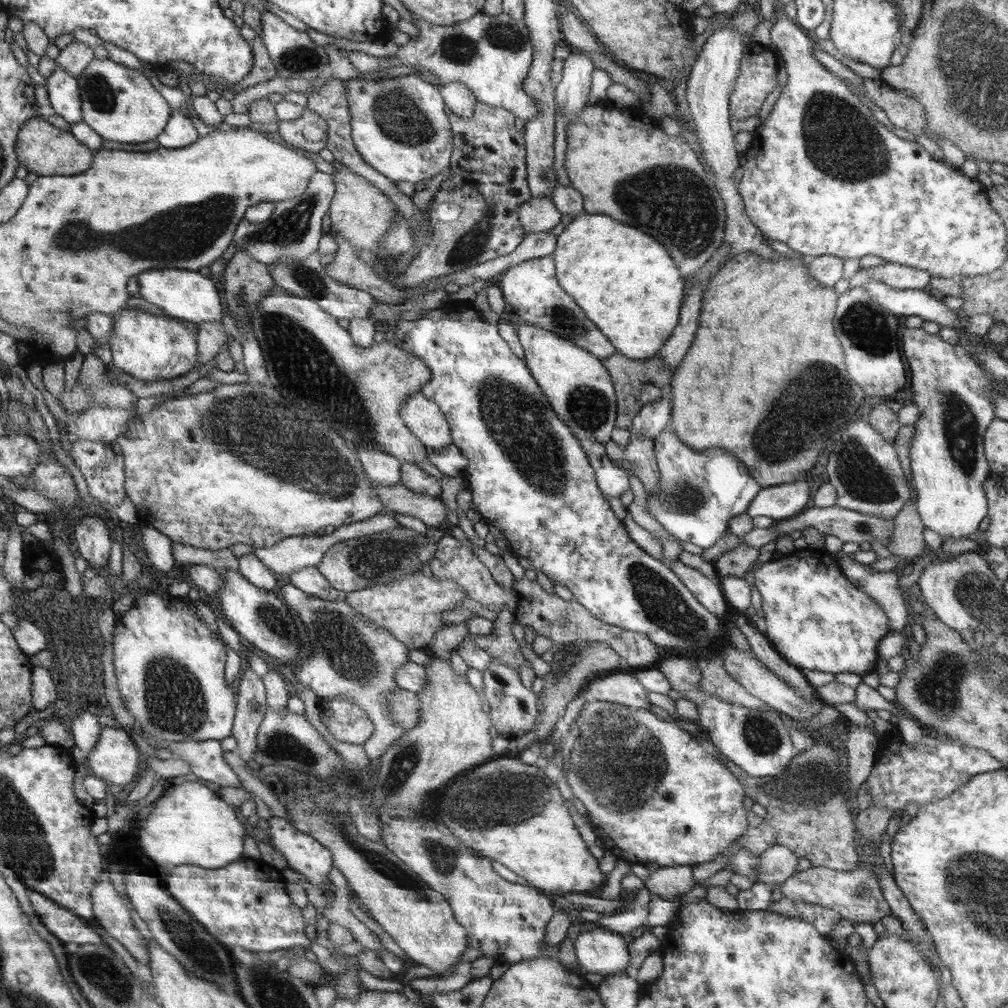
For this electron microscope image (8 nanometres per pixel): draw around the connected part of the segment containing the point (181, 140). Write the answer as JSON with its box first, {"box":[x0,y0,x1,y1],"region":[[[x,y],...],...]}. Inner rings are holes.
{"box":[156,109,200,149],"region":[[[174,109],[173,116],[165,126],[165,131],[156,138],[156,141],[160,147],[176,149],[187,148],[198,138],[200,136],[198,136],[196,128],[192,126],[192,122],[179,109]]]}

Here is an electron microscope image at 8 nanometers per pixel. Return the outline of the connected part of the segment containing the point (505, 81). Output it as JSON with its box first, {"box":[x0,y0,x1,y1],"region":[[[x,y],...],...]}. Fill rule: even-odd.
{"box":[384,11,538,122],"region":[[[481,11],[452,26],[436,26],[414,12],[411,14],[419,35],[400,46],[394,56],[384,58],[392,61],[392,67],[404,65],[416,70],[418,65],[438,76],[442,85],[462,82],[469,86],[478,101],[510,110],[525,122],[538,116],[537,100],[524,89],[536,48],[523,20],[514,19],[504,12],[494,16]]]}

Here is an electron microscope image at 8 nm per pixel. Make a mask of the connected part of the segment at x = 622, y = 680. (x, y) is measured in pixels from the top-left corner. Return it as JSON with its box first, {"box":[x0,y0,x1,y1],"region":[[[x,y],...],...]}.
{"box":[586,672,650,710],"region":[[[632,672],[596,677],[586,686],[586,691],[594,695],[596,701],[618,702],[638,710],[650,710],[647,690]]]}

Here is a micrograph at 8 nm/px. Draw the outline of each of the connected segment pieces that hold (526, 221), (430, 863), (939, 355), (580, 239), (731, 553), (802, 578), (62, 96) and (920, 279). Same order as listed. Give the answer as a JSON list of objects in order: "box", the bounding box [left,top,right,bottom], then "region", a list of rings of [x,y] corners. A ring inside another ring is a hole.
[{"box":[517,198,563,234],"region":[[[532,198],[517,212],[526,234],[551,230],[563,216],[551,198]]]},{"box":[380,817,554,964],"region":[[[394,817],[380,826],[381,842],[449,900],[457,921],[469,931],[470,947],[481,950],[484,957],[493,956],[511,964],[542,956],[549,921],[554,916],[548,896],[530,885],[504,880],[492,868],[490,859],[468,849],[446,828],[436,826],[433,818],[420,819],[417,822]]]},{"box":[902,327,1000,540],"region":[[[906,327],[906,330],[903,331],[903,342],[902,342],[902,352],[906,355],[906,362],[909,362],[909,367],[910,367],[910,384],[911,384],[911,391],[912,391],[912,404],[915,404],[918,409],[921,411],[922,415],[918,418],[918,420],[914,424],[914,434],[912,434],[912,446],[910,446],[910,471],[912,471],[912,487],[914,488],[914,502],[917,508],[917,511],[919,512],[922,524],[925,526],[925,528],[930,528],[930,530],[934,530],[942,536],[942,540],[946,540],[946,538],[952,538],[952,540],[958,540],[958,538],[968,538],[970,534],[974,534],[976,530],[978,530],[978,526],[980,526],[980,522],[986,518],[986,514],[988,514],[988,499],[986,499],[986,495],[984,494],[984,480],[988,478],[991,474],[990,467],[988,466],[988,461],[986,460],[985,457],[985,452],[984,452],[984,447],[983,447],[983,436],[984,433],[986,432],[986,429],[988,429],[988,425],[990,422],[994,420],[994,396],[998,396],[998,392],[995,387],[991,384],[991,380],[995,380],[996,382],[1000,383],[1000,380],[996,380],[988,370],[984,370],[980,364],[978,364],[978,361],[975,359],[974,355],[969,351],[969,349],[965,346],[964,342],[961,342],[958,345],[955,344],[950,344],[949,342],[946,342],[945,340],[942,340],[940,336],[937,334],[929,334],[928,332],[924,331],[922,327],[913,329],[913,328],[908,328]]]},{"box":[552,213,686,360],"region":[[[580,213],[572,222],[565,226],[562,233],[556,238],[556,248],[552,254],[552,258],[556,260],[557,280],[570,294],[574,294],[574,300],[578,302],[578,306],[582,306],[582,310],[586,310],[586,314],[590,314],[592,322],[598,322],[598,327],[601,329],[602,334],[609,338],[609,341],[617,348],[617,352],[627,356],[628,358],[636,360],[644,360],[652,358],[654,355],[659,354],[662,346],[672,336],[672,330],[678,326],[678,316],[680,316],[680,306],[684,300],[684,286],[686,282],[680,276],[680,270],[676,266],[676,262],[670,258],[668,250],[664,246],[660,246],[660,242],[644,232],[640,232],[638,228],[630,228],[618,219],[610,218],[610,215]]]},{"box":[713,544,759,578],"region":[[[740,544],[736,548],[728,548],[724,554],[720,554],[713,561],[718,577],[738,576],[738,578],[745,578],[748,570],[756,564],[759,552],[757,548],[750,548],[746,544]]]},{"box":[754,548,891,675],"region":[[[825,548],[796,549],[780,559],[766,561],[754,569],[755,586],[762,597],[761,609],[767,621],[765,638],[786,660],[799,669],[838,674],[852,673],[866,675],[874,672],[878,662],[878,644],[891,633],[889,615],[882,605],[866,594],[844,573],[835,559]]]},{"box":[45,66,82,124],"region":[[[56,66],[51,76],[46,78],[45,86],[52,108],[70,124],[82,121],[81,85],[75,75]]]},{"box":[849,262,931,289],"region":[[[885,262],[884,265],[866,269],[862,268],[849,281],[849,285],[863,286],[868,280],[882,280],[886,285],[895,289],[923,289],[930,284],[931,277],[922,270]]]}]

